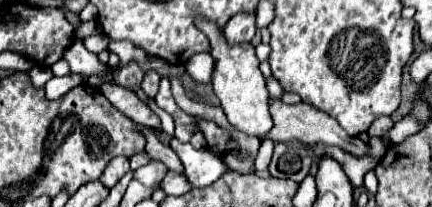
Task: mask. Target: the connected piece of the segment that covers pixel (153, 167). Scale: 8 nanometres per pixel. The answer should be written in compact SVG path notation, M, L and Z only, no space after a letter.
M150 161L148 165L144 165L144 167L136 169L132 175L134 175L134 179L136 179L136 181L140 181L142 185L156 189L156 187L160 185L160 181L164 179L166 171L168 171L168 169L166 169L166 165L164 165L164 163L160 163L160 161Z

